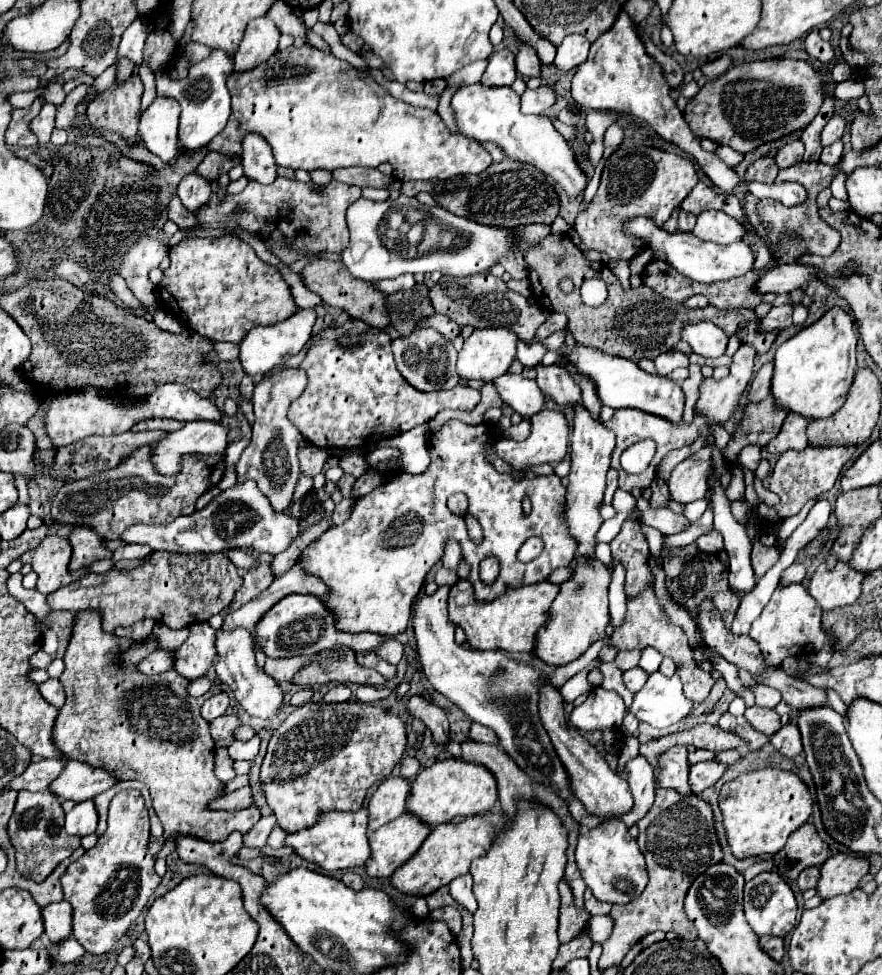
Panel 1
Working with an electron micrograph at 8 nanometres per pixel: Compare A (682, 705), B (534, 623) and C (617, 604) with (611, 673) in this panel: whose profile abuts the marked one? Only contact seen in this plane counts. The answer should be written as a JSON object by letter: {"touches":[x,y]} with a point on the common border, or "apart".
{"A":{"touches":[632,700]},"B":"apart","C":"apart"}

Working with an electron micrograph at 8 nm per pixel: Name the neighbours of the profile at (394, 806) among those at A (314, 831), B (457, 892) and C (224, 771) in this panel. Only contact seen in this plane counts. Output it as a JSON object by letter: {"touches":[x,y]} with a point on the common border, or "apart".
{"A":{"touches":[367,819]},"B":"apart","C":"apart"}

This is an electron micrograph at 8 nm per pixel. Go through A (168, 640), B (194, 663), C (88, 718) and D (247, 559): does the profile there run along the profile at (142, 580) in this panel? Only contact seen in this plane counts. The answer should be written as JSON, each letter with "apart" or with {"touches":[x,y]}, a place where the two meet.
{"A":{"touches":[170,627]},"B":{"touches":[197,622]},"C":{"touches":[99,620]},"D":{"touches":[232,562]}}

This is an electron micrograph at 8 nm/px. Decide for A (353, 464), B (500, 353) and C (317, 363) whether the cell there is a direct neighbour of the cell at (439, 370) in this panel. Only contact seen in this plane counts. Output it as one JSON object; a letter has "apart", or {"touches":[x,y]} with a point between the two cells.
{"A":"apart","B":{"touches":[456,368]},"C":{"touches":[410,383]}}

